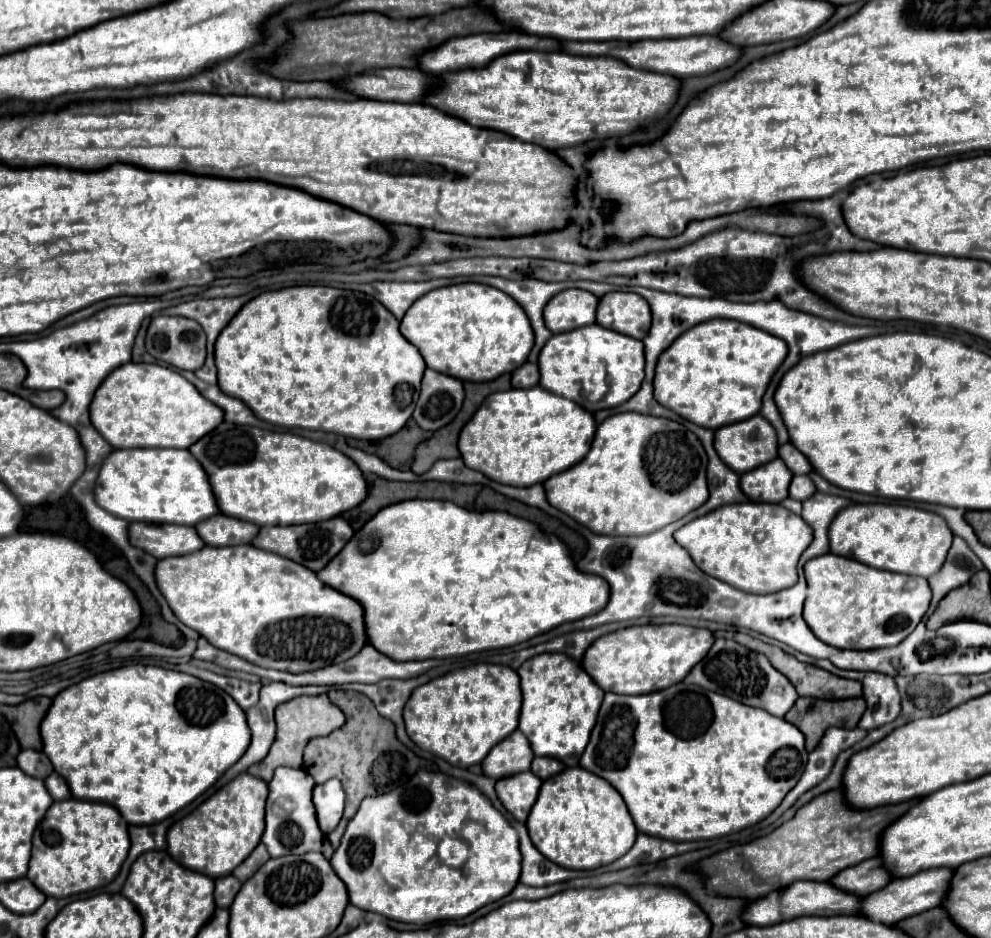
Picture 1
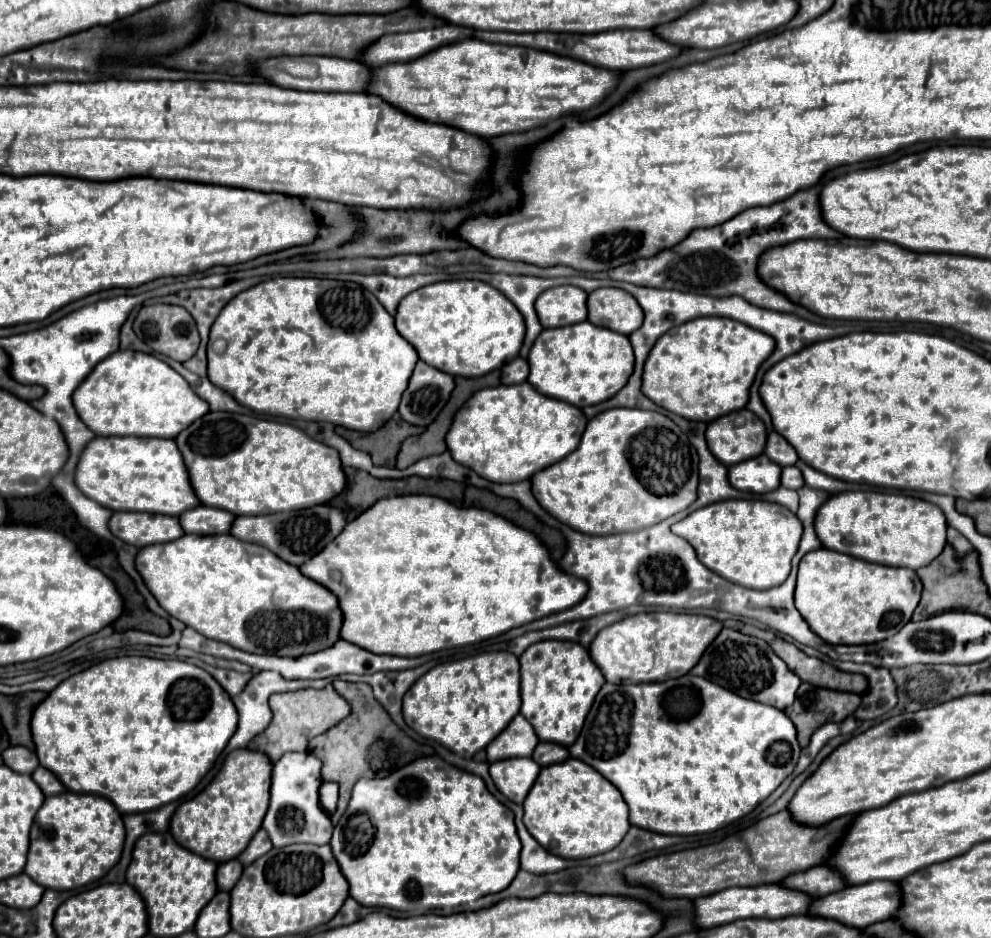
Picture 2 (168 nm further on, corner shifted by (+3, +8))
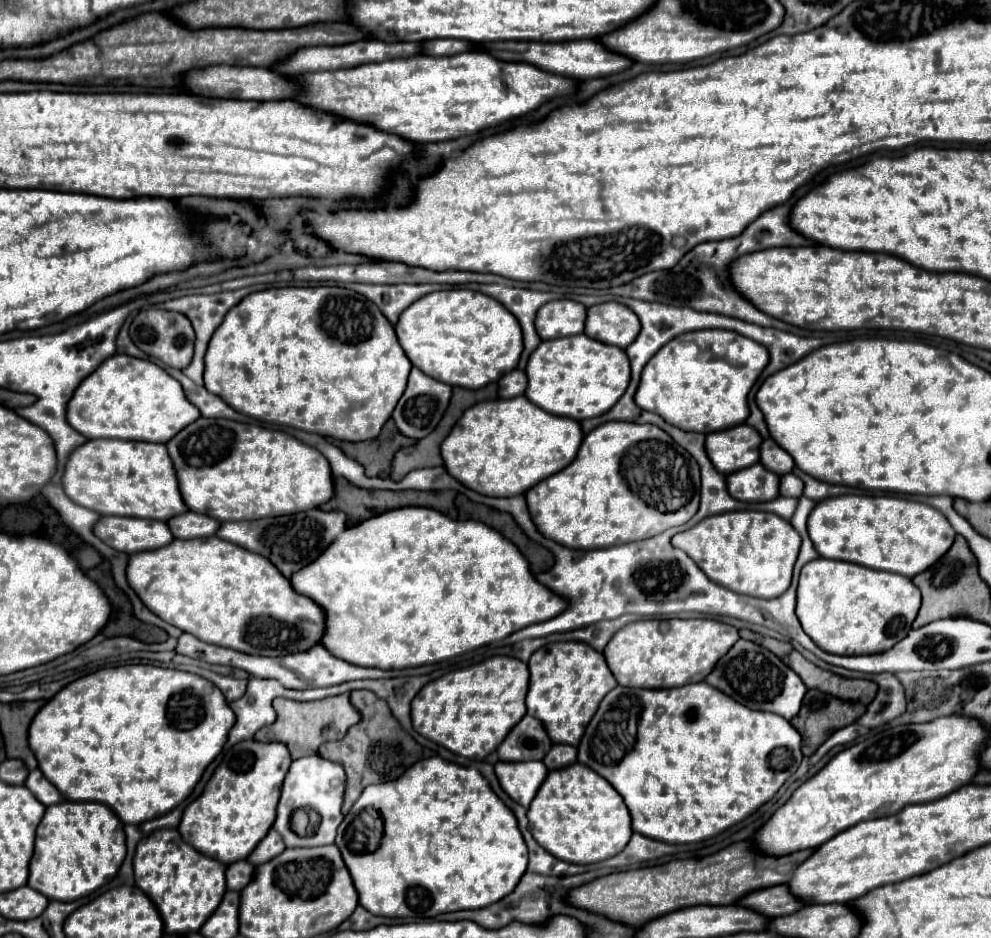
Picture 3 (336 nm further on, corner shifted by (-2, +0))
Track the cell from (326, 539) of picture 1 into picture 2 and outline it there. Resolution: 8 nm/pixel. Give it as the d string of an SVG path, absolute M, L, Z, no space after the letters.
M326 504L312 506L308 510L296 510L296 512L276 512L266 516L238 516L232 522L230 534L238 540L260 544L274 552L278 558L292 566L304 564L308 558L318 554L328 542L332 542L346 526L346 514L330 508Z

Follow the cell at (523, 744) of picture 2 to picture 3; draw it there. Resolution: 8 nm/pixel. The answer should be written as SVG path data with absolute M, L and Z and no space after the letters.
M525 716L501 742L497 748L499 760L503 762L527 762L527 760L541 760L553 742L543 728L543 724L533 718Z

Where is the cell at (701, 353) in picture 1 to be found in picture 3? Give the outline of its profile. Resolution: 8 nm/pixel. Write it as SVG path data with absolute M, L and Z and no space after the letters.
M697 330L687 332L671 342L667 342L645 366L641 374L641 384L635 394L637 406L643 410L655 412L661 418L665 418L669 424L691 430L691 432L717 432L727 430L729 426L743 424L749 416L747 406L747 394L753 388L755 380L763 372L763 368L769 364L769 352L759 342L753 342L751 338L745 338L737 332L729 330Z

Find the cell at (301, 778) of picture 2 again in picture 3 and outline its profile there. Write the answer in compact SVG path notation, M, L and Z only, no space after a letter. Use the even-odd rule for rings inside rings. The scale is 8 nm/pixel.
M305 756L293 760L283 782L281 800L277 808L277 820L273 828L283 836L287 848L327 846L335 842L337 826L341 824L341 802L345 792L345 770L337 762L329 762L321 756ZM305 816L305 830L297 830L297 818Z

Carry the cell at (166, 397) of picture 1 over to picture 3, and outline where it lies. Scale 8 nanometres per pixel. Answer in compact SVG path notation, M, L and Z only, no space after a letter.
M115 354L89 374L67 404L69 424L85 438L119 438L143 442L169 442L189 422L195 422L197 408L185 398L181 384L151 360Z

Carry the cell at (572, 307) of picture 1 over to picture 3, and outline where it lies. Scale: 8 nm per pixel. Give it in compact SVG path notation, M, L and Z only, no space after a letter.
M553 300L537 312L535 328L543 340L581 334L587 320L587 308L573 300Z

